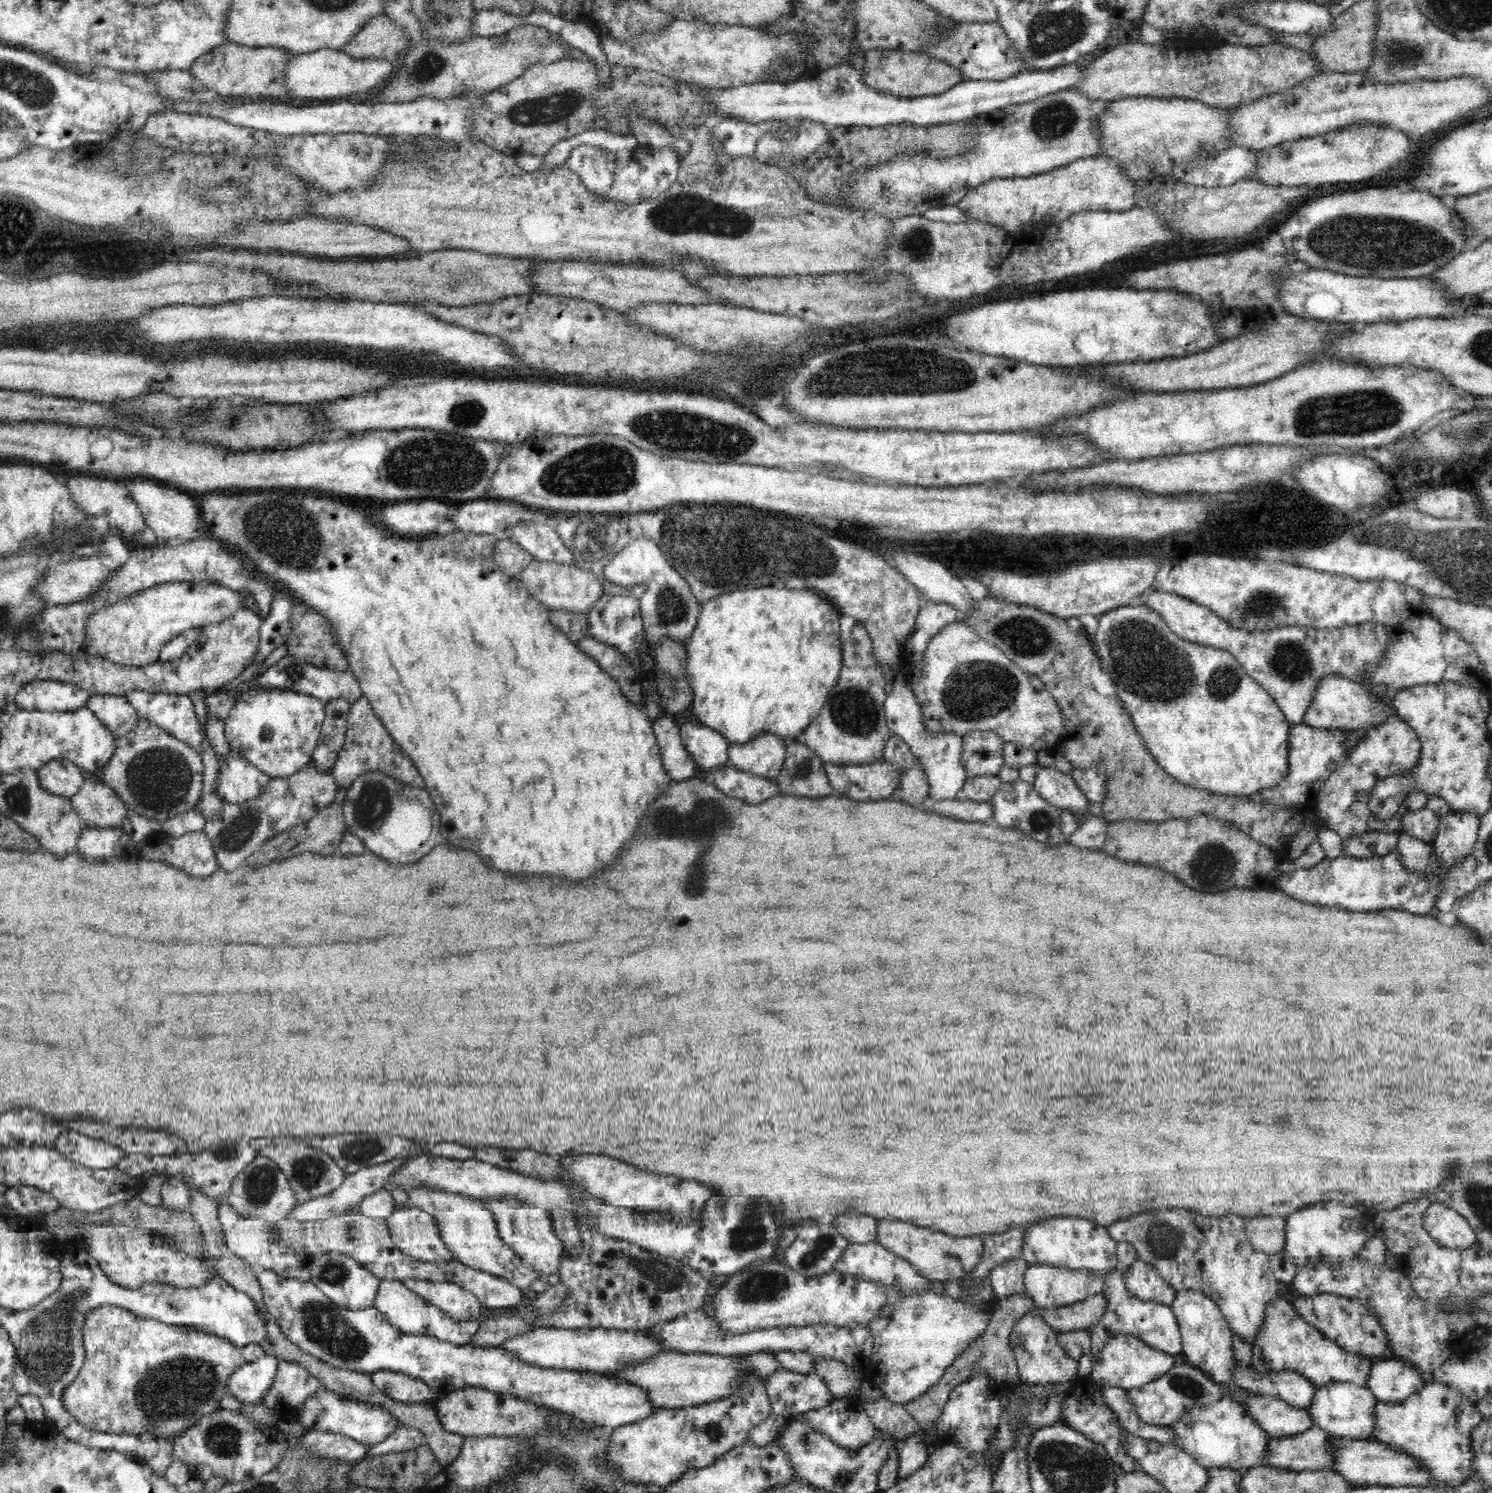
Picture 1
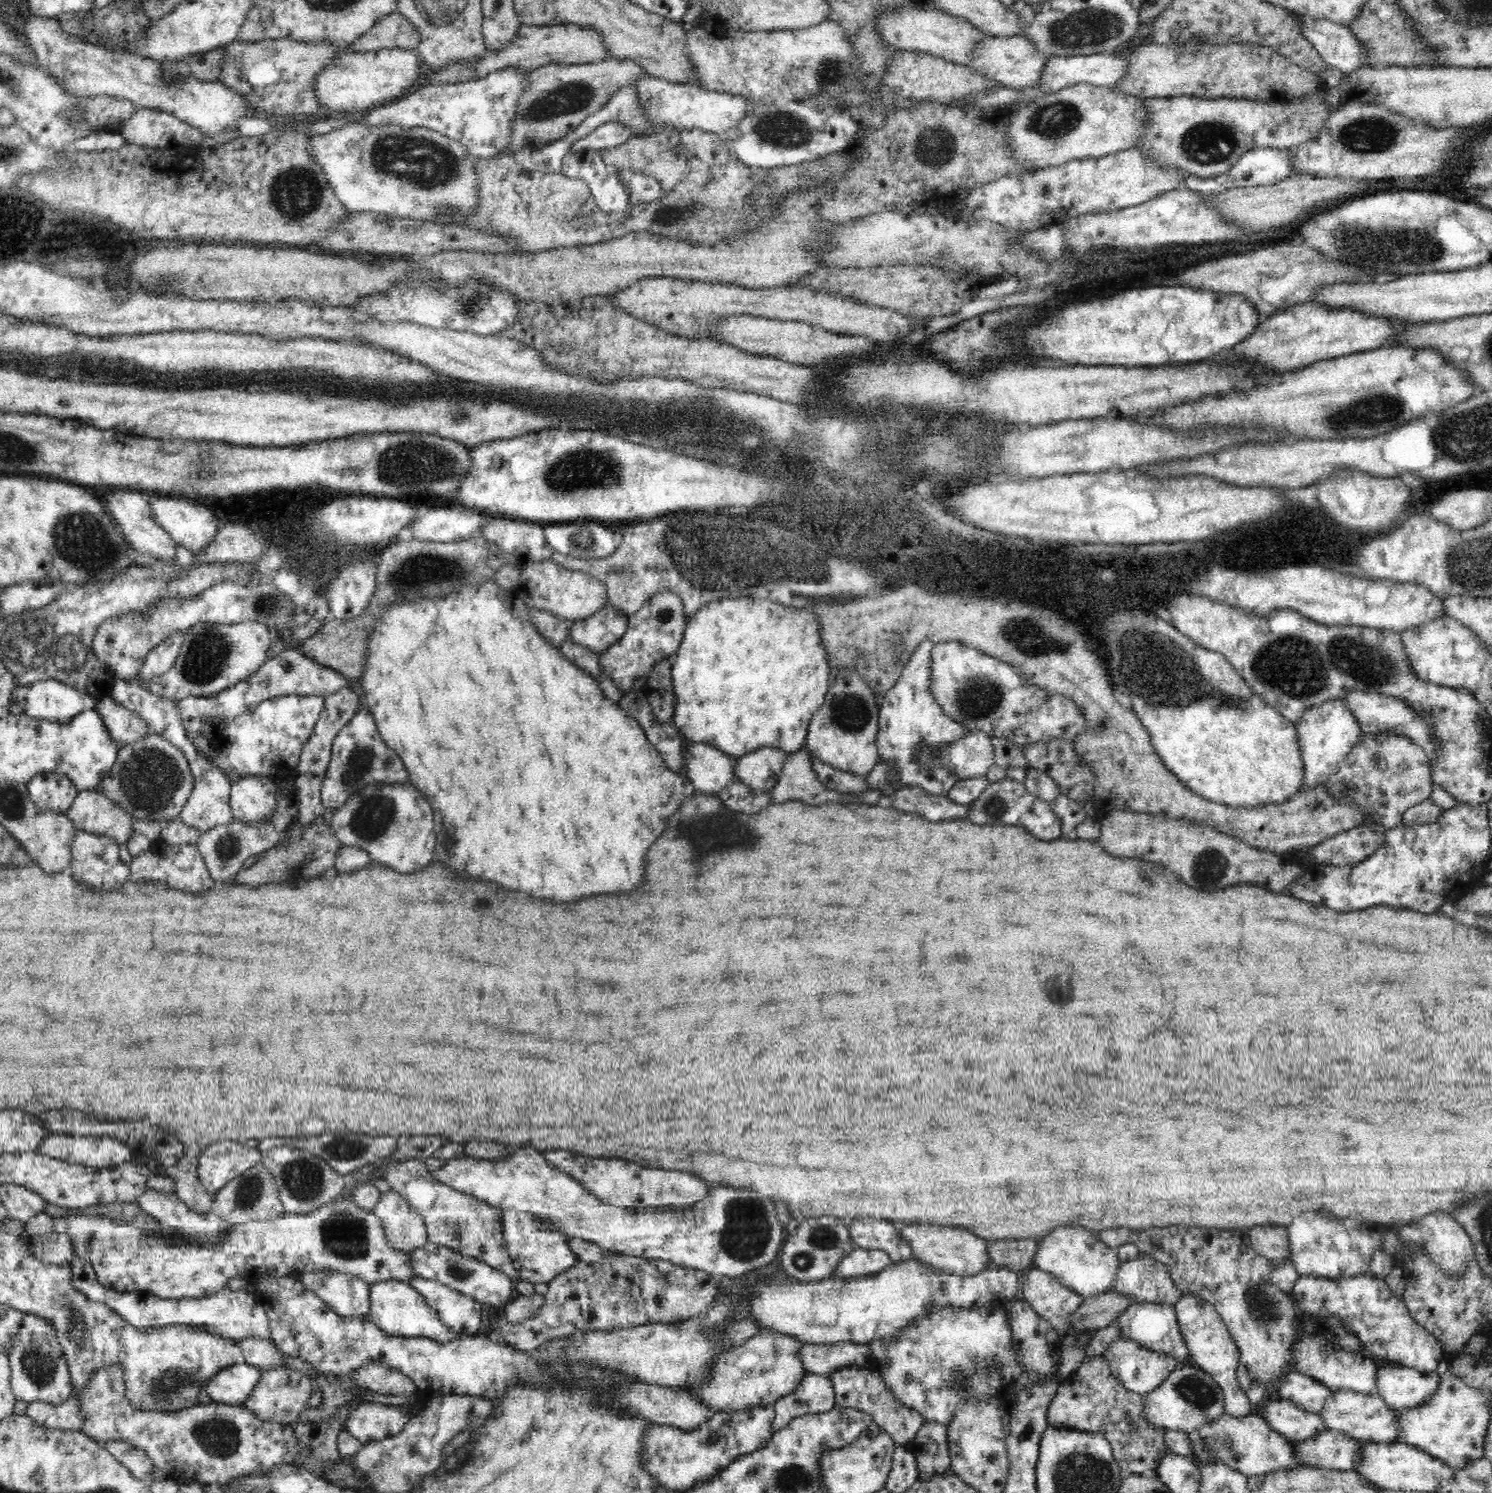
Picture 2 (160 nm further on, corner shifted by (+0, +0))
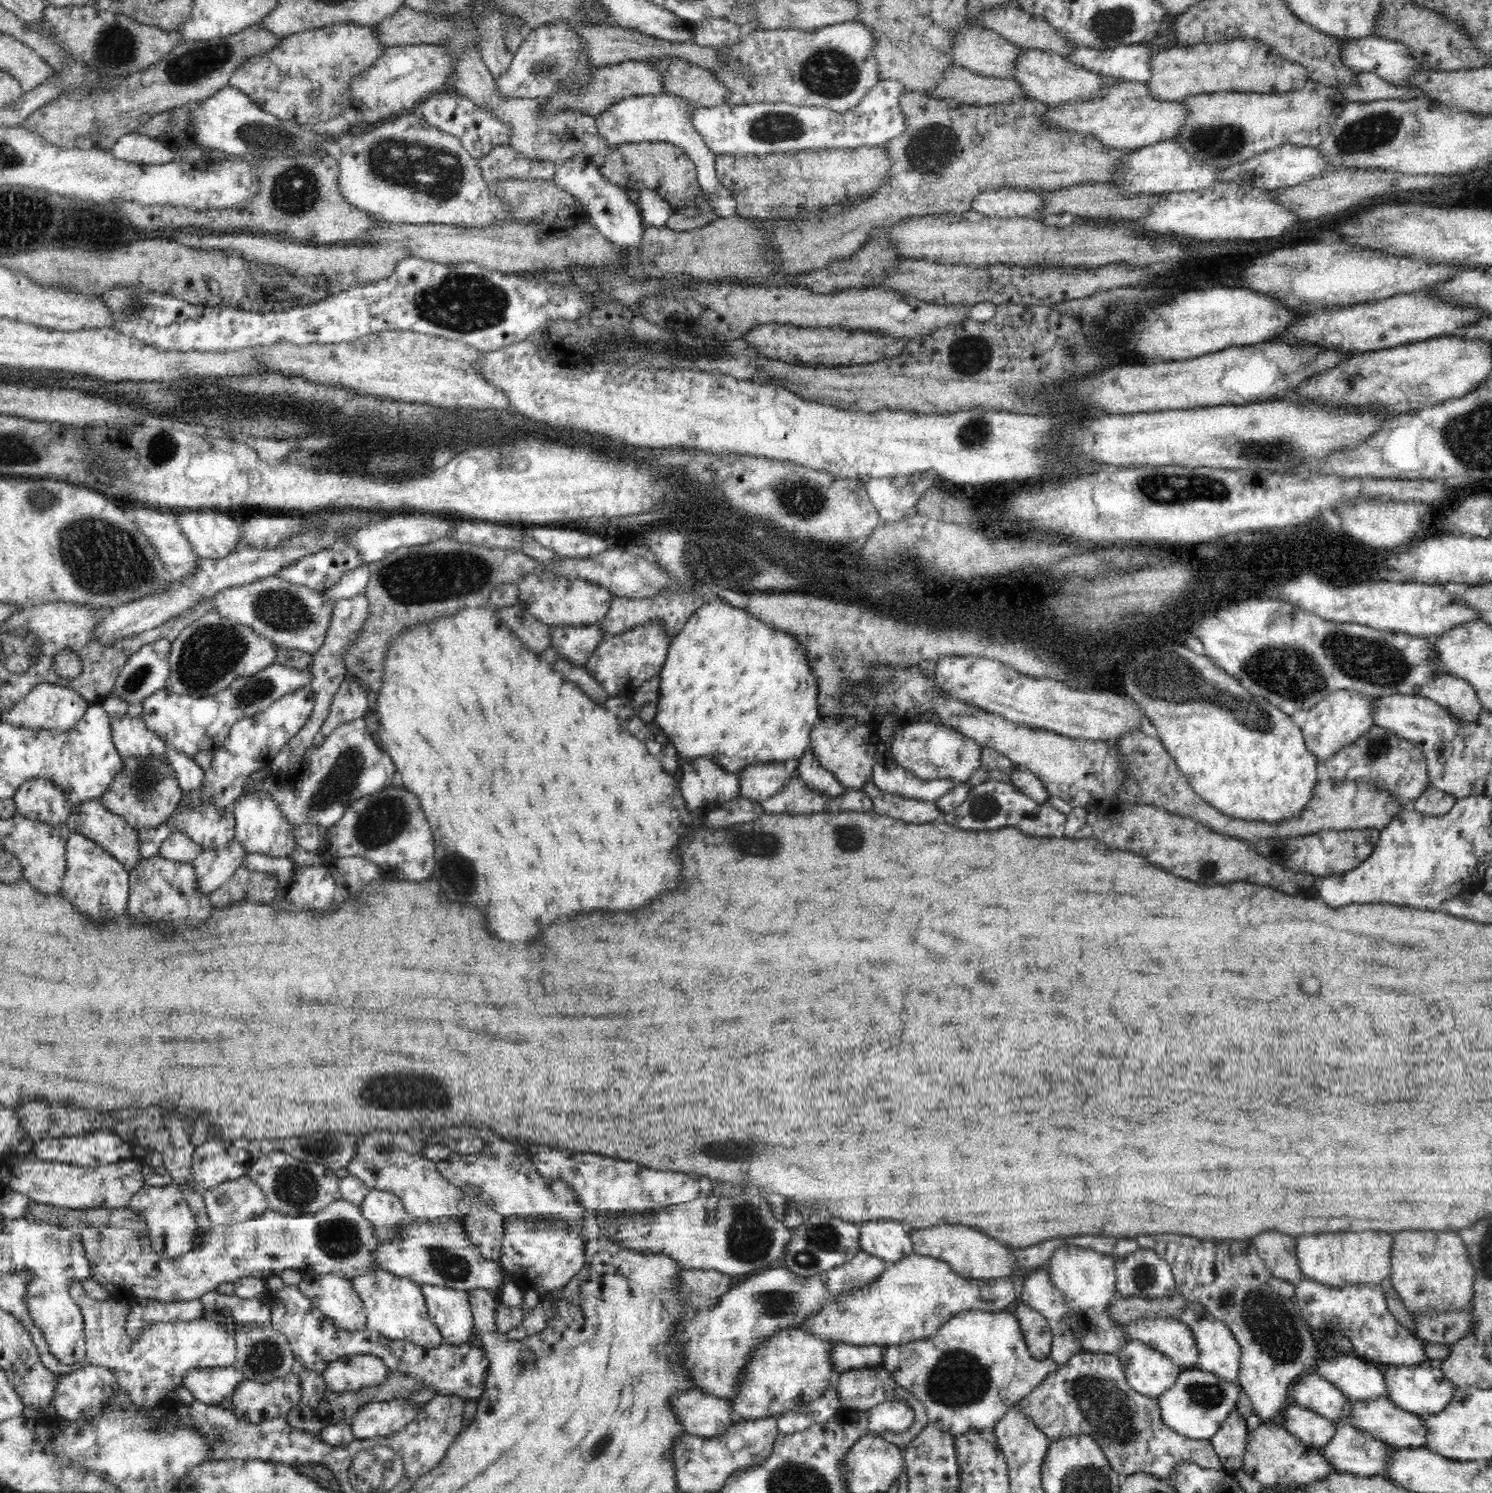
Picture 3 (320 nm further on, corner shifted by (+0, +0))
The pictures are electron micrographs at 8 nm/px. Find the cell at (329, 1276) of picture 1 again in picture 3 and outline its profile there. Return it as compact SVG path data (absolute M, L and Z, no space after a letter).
M305 1272L298 1289L316 1309L334 1321L336 1328L347 1331L368 1328L364 1304L350 1287L349 1278Z

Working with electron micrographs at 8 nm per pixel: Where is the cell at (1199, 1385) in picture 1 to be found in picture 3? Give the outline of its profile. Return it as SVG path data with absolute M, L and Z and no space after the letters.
M1182 1369L1174 1386L1159 1396L1161 1417L1178 1434L1198 1441L1211 1440L1236 1409L1241 1392L1238 1381L1230 1382L1202 1369Z

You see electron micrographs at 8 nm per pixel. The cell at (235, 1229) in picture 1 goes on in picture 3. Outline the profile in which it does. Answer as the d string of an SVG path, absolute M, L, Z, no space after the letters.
M176 1184L166 1186L145 1185L129 1203L129 1208L142 1215L147 1225L147 1236L151 1243L152 1251L168 1259L180 1258L188 1254L194 1247L198 1238L198 1224L190 1211L184 1192Z

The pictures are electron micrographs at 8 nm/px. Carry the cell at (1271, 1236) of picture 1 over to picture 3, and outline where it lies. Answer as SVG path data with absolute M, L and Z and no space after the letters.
M1264 1232L1252 1240L1270 1276L1295 1286L1304 1279L1297 1259L1296 1238L1280 1232Z

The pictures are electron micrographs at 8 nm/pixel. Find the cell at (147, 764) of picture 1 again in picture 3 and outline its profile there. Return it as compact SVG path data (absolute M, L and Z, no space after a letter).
M160 757L123 759L120 774L101 796L100 803L104 809L124 818L132 829L139 831L167 823L176 810L182 792L174 769Z

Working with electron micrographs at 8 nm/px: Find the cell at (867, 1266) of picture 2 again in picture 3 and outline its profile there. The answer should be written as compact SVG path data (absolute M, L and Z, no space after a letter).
M860 1251L858 1254L854 1255L854 1258L850 1260L850 1262L845 1262L840 1266L836 1266L836 1268L832 1268L832 1270L826 1270L824 1272L820 1272L818 1274L812 1274L809 1277L803 1277L799 1274L794 1273L792 1270L786 1269L785 1267L769 1269L759 1274L755 1274L747 1278L744 1282L736 1285L732 1289L730 1289L727 1294L724 1294L719 1300L719 1302L708 1310L698 1311L693 1314L692 1317L686 1319L683 1322L683 1326L680 1325L677 1328L677 1340L681 1340L683 1342L683 1348L685 1348L685 1366L689 1368L689 1374L691 1374L691 1379L697 1384L697 1386L704 1393L710 1393L714 1396L717 1396L721 1399L726 1399L727 1401L732 1400L737 1395L737 1390L739 1389L739 1382L741 1381L741 1376L743 1375L743 1370L747 1367L747 1364L751 1361L751 1356L753 1352L760 1346L763 1345L764 1342L768 1340L776 1331L787 1329L787 1328L802 1328L803 1324L806 1321L809 1321L809 1318L812 1315L820 1312L820 1310L824 1310L826 1306L830 1306L830 1304L834 1302L840 1302L847 1292L855 1291L856 1289L862 1288L866 1285L871 1285L873 1282L876 1282L880 1275L886 1270L886 1261L882 1260L878 1257L872 1256L867 1252Z

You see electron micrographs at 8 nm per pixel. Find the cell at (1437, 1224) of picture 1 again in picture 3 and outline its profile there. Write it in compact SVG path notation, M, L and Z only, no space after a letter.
M1398 1232L1394 1236L1394 1250L1391 1258L1392 1289L1402 1300L1406 1311L1410 1313L1410 1319L1418 1315L1435 1315L1448 1311L1461 1311L1473 1306L1475 1270L1471 1265L1467 1250L1464 1250L1462 1238L1456 1232Z

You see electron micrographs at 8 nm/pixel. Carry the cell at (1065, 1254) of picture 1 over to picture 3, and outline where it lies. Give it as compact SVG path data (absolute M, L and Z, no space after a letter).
M1068 1245L1056 1250L1046 1269L1070 1310L1077 1314L1080 1323L1080 1342L1084 1350L1118 1355L1130 1338L1124 1325L1114 1322L1107 1313L1108 1308L1112 1308L1112 1304L1120 1298L1117 1292L1114 1257L1076 1245Z

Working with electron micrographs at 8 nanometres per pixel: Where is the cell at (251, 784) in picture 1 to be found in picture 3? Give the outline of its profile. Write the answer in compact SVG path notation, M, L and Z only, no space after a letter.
M264 793L261 797L258 797L258 795L246 797L244 795L233 804L231 811L235 817L235 839L242 845L246 854L290 858L292 852L298 848L295 830L283 818L276 801L272 801L270 793Z

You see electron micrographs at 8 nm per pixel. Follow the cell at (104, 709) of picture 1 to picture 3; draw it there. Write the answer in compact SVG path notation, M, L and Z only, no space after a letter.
M138 717L112 718L113 742L123 759L160 757L169 764L167 746L163 739L148 730Z

